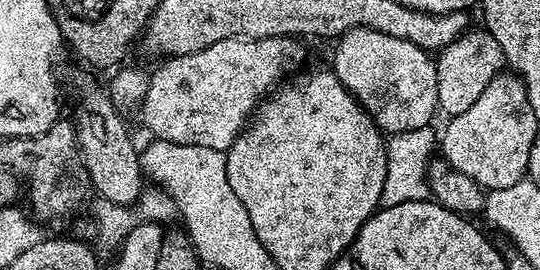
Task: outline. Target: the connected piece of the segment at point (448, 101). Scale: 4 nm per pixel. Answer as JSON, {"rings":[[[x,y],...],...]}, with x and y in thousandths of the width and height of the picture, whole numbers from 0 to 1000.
{"rings":[[[898,100],[865,104],[843,152],[830,159],[809,200],[807,337],[811,341],[811,400],[833,433],[852,426],[889,367],[896,322],[911,300],[919,274],[931,267],[933,215],[926,189],[926,159]]]}

